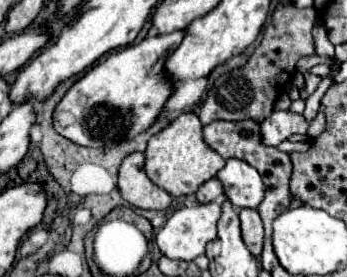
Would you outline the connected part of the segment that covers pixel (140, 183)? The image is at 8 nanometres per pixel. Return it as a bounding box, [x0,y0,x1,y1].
[119,153,173,209]

